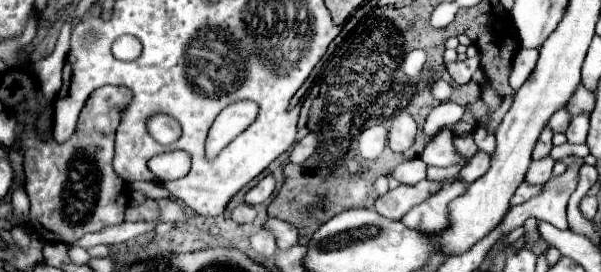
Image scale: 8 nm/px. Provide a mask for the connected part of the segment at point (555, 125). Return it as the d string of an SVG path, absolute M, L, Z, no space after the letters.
M566 107L558 109L558 111L550 117L550 121L548 121L548 127L552 127L554 133L564 133L564 131L568 129L568 125L570 125L570 117L568 117Z

